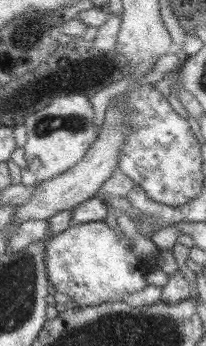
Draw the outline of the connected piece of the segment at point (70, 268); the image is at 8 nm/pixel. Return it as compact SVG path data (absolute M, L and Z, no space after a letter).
M104 221L71 225L50 236L44 245L46 279L54 291L68 297L77 307L119 302L128 294L148 285L146 273L150 266L132 254L126 240L116 236Z

